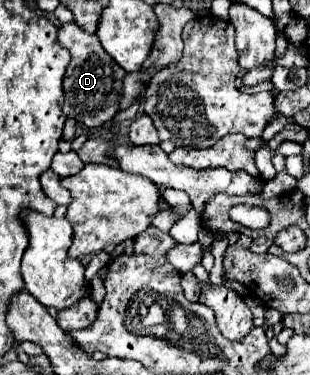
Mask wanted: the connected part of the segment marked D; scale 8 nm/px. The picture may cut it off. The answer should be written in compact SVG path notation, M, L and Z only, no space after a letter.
M76 23L60 25L58 43L66 47L72 57L72 63L66 67L64 75L62 111L66 111L66 115L78 125L84 125L88 129L96 129L104 123L110 123L118 113L118 99L122 95L122 81L126 77L126 71L122 71L122 67L118 67L114 59L110 59L96 35L88 35Z

